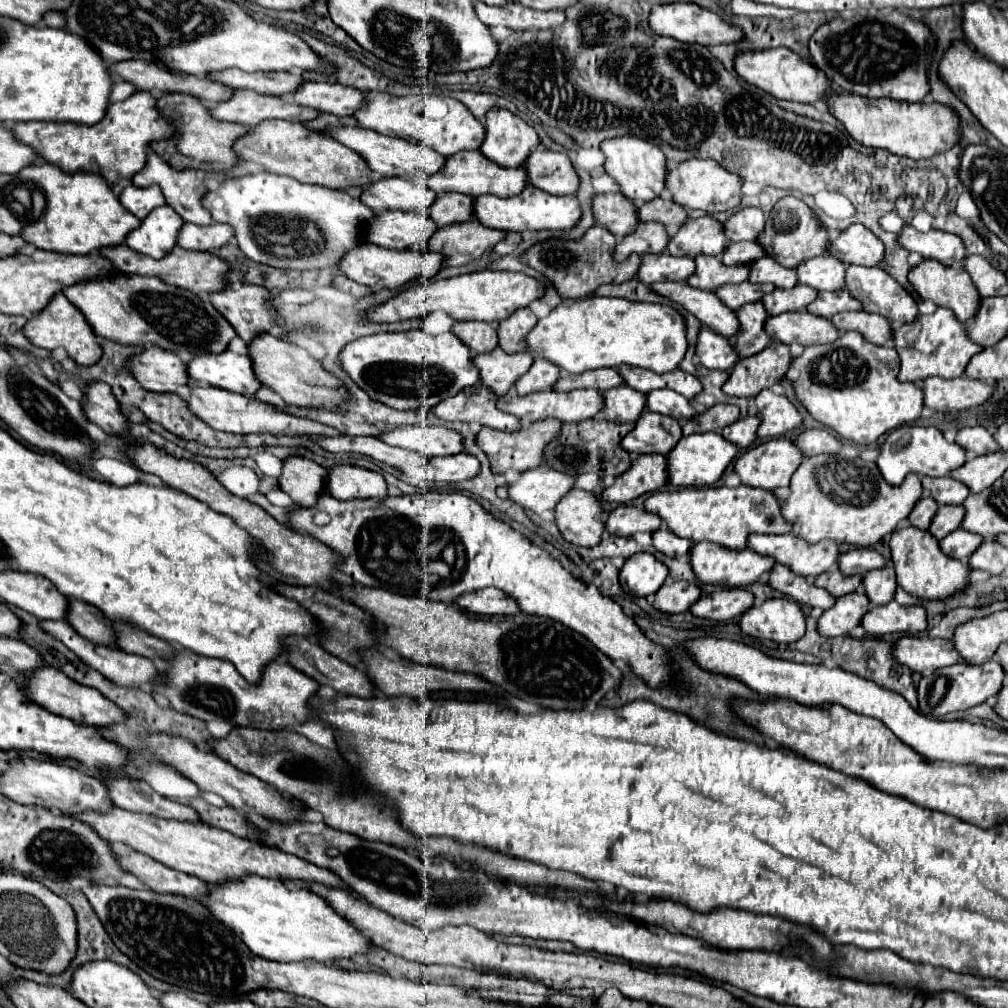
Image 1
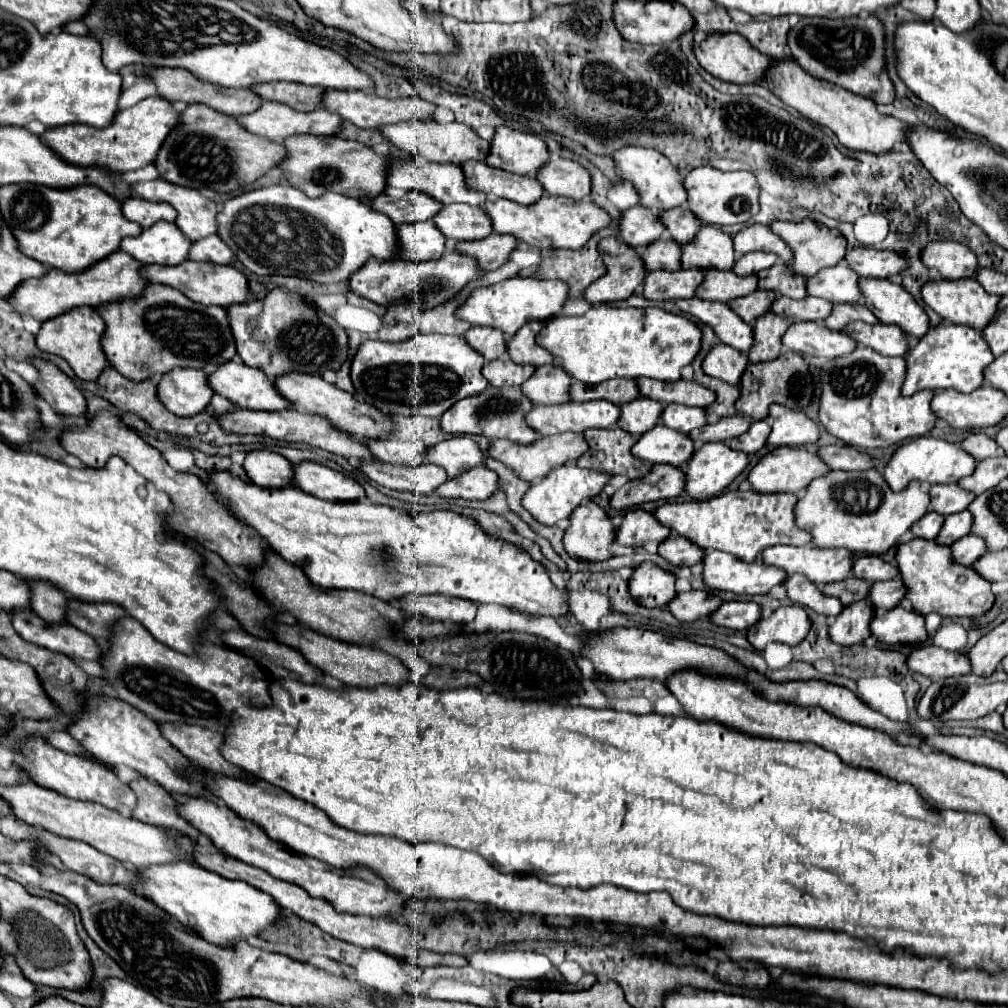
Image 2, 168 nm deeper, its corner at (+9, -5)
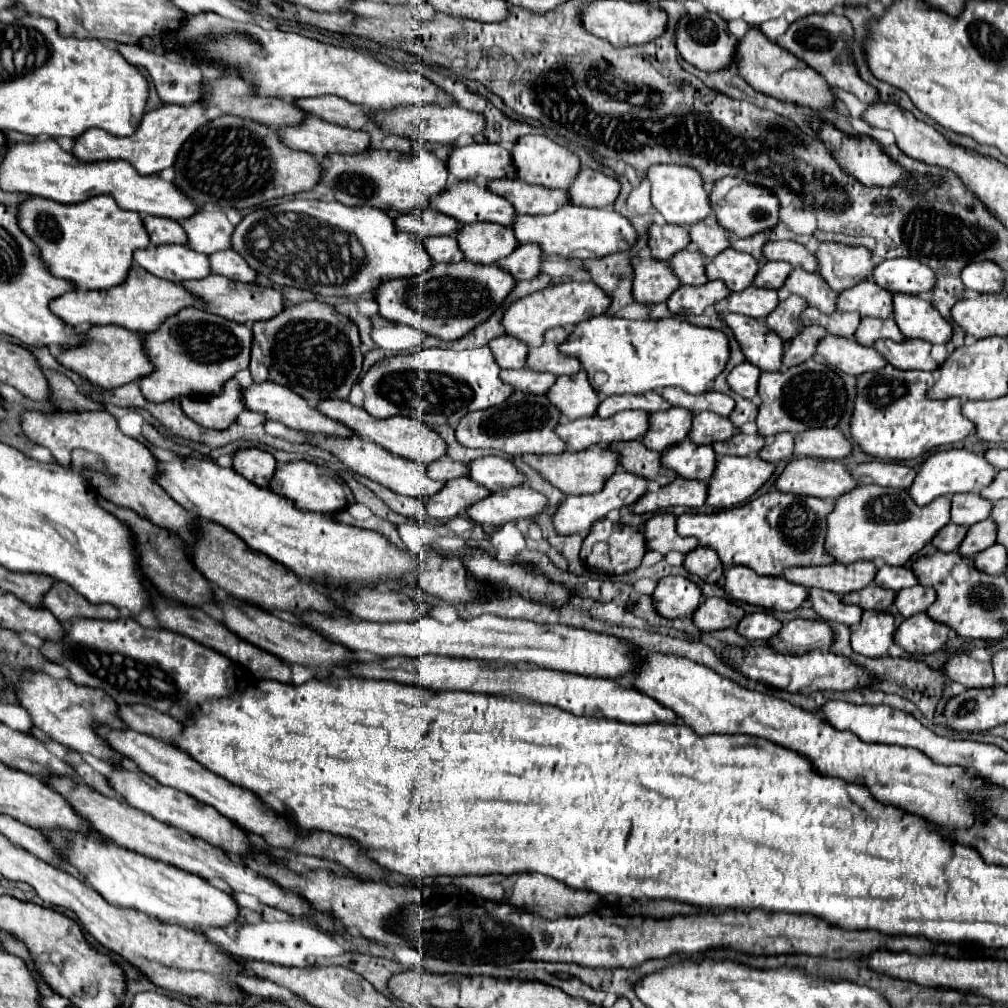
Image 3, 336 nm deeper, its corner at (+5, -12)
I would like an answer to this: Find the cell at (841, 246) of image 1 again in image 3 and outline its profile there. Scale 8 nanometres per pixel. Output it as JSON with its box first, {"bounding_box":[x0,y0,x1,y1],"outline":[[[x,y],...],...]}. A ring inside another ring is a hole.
{"bounding_box":[872,257,934,293],"outline":[[[896,257],[884,259],[872,271],[872,281],[892,293],[922,293],[930,291],[934,285],[934,273],[930,267],[922,265],[916,259]]]}

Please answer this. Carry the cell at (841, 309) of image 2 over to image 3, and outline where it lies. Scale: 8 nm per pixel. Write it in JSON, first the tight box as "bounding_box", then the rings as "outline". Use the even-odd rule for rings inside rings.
{"bounding_box":[854,317,904,345],"outline":[[[862,317],[860,319],[860,329],[856,329],[854,339],[860,345],[872,345],[876,339],[892,339],[892,341],[904,341],[904,335],[896,327],[892,319],[872,319],[872,317]]]}

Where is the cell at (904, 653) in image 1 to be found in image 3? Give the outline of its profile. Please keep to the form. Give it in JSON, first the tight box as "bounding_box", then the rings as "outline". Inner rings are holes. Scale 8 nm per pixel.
{"bounding_box":[942,653,994,687],"outline":[[[966,653],[950,657],[944,663],[942,671],[948,677],[948,681],[958,681],[964,687],[990,687],[990,685],[994,685],[992,665],[982,663],[982,661],[974,661]]]}

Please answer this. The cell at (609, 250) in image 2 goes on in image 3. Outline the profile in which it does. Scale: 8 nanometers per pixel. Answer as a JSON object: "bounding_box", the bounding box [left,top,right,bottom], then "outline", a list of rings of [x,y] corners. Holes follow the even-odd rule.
{"bounding_box":[630,248,680,303],"outline":[[[643,248],[636,257],[630,259],[634,269],[632,297],[636,303],[662,303],[680,285],[678,277],[670,273],[670,267],[665,261],[651,256],[648,248]]]}

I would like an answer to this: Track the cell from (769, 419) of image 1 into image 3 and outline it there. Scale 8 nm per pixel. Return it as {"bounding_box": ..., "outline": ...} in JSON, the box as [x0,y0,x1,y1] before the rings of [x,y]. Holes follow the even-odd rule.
{"bounding_box":[794,429,852,459],"outline":[[[806,429],[796,435],[794,455],[796,457],[820,457],[820,459],[842,459],[850,455],[852,445],[838,429]]]}

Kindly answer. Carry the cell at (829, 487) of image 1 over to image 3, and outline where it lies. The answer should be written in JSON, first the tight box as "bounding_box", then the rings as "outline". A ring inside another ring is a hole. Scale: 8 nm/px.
{"bounding_box":[826,485,950,565],"outline":[[[862,485],[856,487],[834,501],[832,513],[828,513],[828,529],[826,529],[826,549],[838,563],[854,563],[858,559],[872,561],[876,557],[882,557],[888,565],[904,565],[912,555],[916,555],[946,523],[950,521],[950,497],[936,497],[932,505],[916,505],[912,497],[906,493],[906,489],[892,489],[892,487],[880,487],[880,485]]]}

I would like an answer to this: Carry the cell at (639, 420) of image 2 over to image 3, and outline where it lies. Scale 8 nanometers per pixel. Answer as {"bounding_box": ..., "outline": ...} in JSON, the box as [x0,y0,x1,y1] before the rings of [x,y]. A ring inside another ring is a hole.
{"bounding_box":[642,409,692,451],"outline":[[[666,409],[664,413],[652,413],[652,429],[644,433],[642,443],[648,445],[652,451],[664,451],[674,443],[680,443],[686,439],[686,433],[690,429],[692,413],[688,409]]]}

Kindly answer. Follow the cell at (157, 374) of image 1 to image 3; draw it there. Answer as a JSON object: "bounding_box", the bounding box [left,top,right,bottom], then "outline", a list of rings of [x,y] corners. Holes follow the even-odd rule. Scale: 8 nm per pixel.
{"bounding_box":[180,379,244,429],"outline":[[[236,379],[224,383],[224,389],[214,397],[180,397],[180,407],[192,421],[212,429],[226,429],[234,423],[236,415],[244,411],[242,387]]]}

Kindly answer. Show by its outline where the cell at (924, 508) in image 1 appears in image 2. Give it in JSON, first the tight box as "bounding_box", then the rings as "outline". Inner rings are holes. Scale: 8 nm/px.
{"bounding_box":[912,512,944,540],"outline":[[[928,512],[920,522],[916,522],[916,526],[912,526],[912,534],[916,538],[936,540],[936,534],[940,532],[942,524],[944,524],[944,516],[936,514],[936,512]]]}

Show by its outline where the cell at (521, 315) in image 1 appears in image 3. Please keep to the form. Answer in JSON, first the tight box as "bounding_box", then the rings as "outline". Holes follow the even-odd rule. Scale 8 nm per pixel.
{"bounding_box":[526,327,580,375],"outline":[[[562,327],[548,329],[544,333],[544,345],[530,349],[526,367],[532,371],[548,371],[552,375],[572,375],[580,371],[580,361],[574,357],[566,357],[558,351],[558,345],[566,339],[566,331]]]}

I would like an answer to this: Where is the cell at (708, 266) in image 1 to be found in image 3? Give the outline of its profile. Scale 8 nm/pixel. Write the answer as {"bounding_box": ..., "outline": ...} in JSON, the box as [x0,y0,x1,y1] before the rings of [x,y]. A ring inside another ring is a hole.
{"bounding_box":[714,285,778,319],"outline":[[[750,285],[748,289],[742,289],[740,293],[732,291],[724,301],[718,301],[714,309],[718,313],[742,313],[754,319],[764,319],[772,309],[778,305],[778,295],[774,289],[758,289]]]}

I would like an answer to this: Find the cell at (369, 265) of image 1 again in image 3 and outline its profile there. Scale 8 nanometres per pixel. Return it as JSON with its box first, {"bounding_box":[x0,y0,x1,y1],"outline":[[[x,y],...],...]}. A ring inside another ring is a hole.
{"bounding_box":[376,261,514,341],"outline":[[[472,261],[436,263],[422,277],[392,279],[376,287],[380,315],[394,323],[406,323],[420,329],[424,335],[434,335],[444,341],[460,339],[478,323],[486,321],[494,309],[512,291],[514,279],[498,265],[476,265]]]}

